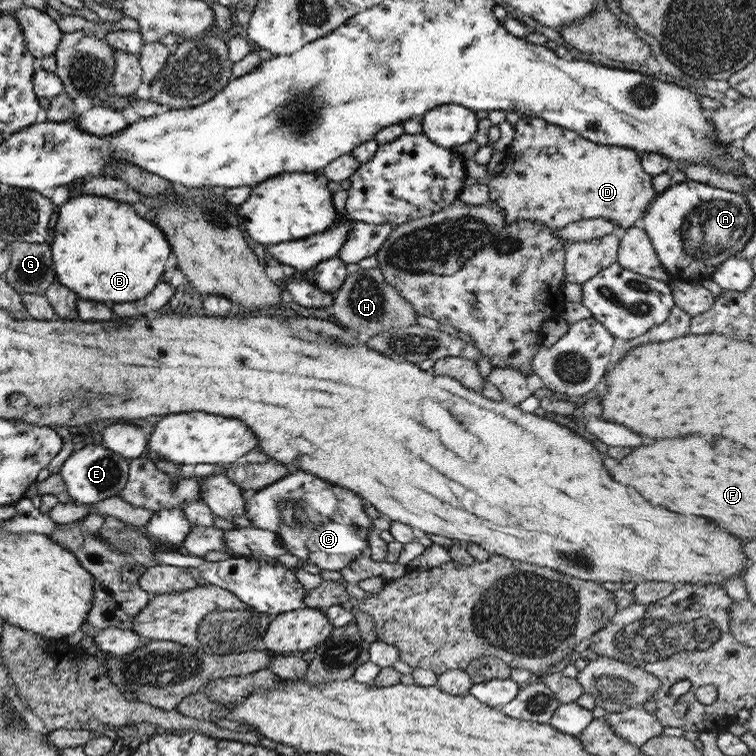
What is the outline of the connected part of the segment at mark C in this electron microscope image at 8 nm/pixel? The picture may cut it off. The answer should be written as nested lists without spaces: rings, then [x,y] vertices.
[[[294,469],[288,472],[287,476],[249,493],[245,499],[242,516],[247,518],[252,528],[277,533],[279,538],[284,540],[282,547],[286,552],[321,571],[341,571],[353,562],[354,558],[366,553],[367,533],[372,524],[372,520],[363,512],[363,502],[359,495]]]

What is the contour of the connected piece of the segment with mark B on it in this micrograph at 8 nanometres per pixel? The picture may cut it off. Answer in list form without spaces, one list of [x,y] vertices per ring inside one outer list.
[[[77,196],[59,205],[54,216],[57,216],[57,226],[51,228],[49,239],[53,273],[57,281],[76,294],[76,299],[89,298],[88,301],[95,300],[108,305],[131,302],[147,296],[161,280],[163,265],[171,253],[171,246],[163,231],[151,222],[139,218],[129,204],[107,200],[101,196]]]

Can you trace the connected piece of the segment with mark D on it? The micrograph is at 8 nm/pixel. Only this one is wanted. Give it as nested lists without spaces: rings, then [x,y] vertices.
[[[522,116],[515,123],[514,135],[505,149],[503,170],[486,181],[488,199],[504,212],[507,222],[531,220],[550,229],[589,218],[606,218],[616,222],[617,234],[639,224],[639,218],[652,201],[651,178],[640,164],[640,154],[630,148],[595,144],[575,131],[549,124],[544,120]]]

